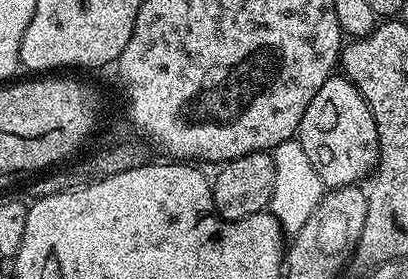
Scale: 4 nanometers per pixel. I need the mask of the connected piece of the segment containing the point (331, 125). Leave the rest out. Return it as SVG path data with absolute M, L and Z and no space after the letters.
M333 74L318 86L318 94L310 98L306 114L302 114L298 139L310 166L318 170L325 189L359 185L360 179L371 177L379 162L378 130L371 108L358 89L343 74Z

